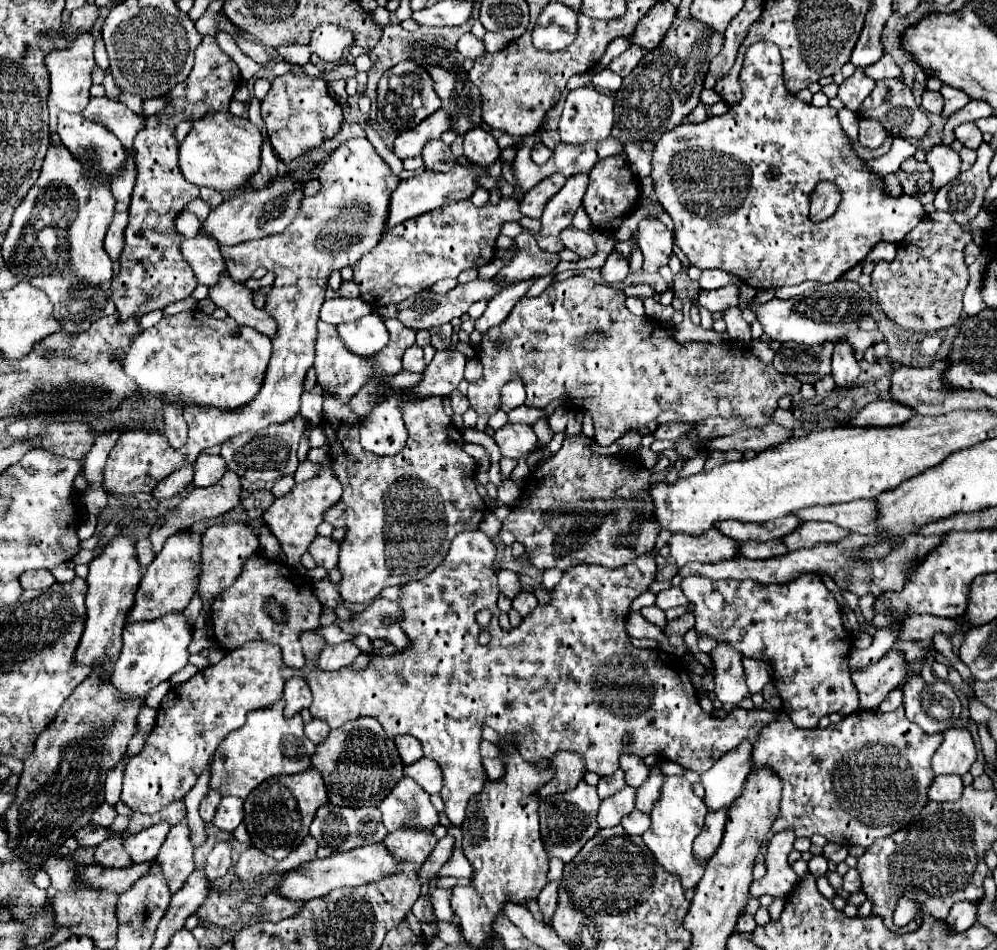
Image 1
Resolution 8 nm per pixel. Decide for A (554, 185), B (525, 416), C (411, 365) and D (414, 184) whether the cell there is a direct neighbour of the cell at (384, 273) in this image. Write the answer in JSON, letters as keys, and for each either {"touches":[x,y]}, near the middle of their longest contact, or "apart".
{"A":{"touches":[519,210]},"B":"apart","C":"apart","D":{"touches":[426,213]}}

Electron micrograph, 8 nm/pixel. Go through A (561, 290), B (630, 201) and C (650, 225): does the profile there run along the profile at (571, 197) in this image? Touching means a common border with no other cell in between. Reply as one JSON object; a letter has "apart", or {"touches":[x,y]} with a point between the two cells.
{"A":"apart","B":{"touches":[585,190]},"C":"apart"}

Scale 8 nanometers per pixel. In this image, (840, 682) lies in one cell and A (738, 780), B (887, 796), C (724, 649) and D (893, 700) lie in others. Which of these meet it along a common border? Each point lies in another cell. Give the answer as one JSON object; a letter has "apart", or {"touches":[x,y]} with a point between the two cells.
{"A":"apart","B":{"touches":[796,725]},"C":{"touches":[732,646]},"D":"apart"}

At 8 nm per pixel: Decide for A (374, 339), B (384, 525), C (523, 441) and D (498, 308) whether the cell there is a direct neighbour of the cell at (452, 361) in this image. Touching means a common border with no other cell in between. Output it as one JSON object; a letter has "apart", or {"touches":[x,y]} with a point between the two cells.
{"A":"apart","B":{"touches":[428,395]},"C":"apart","D":"apart"}

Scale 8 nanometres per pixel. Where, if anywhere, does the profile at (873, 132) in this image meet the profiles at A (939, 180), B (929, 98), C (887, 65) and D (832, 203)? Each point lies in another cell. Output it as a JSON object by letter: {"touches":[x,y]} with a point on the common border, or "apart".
{"A":"apart","B":"apart","C":"apart","D":"apart"}

